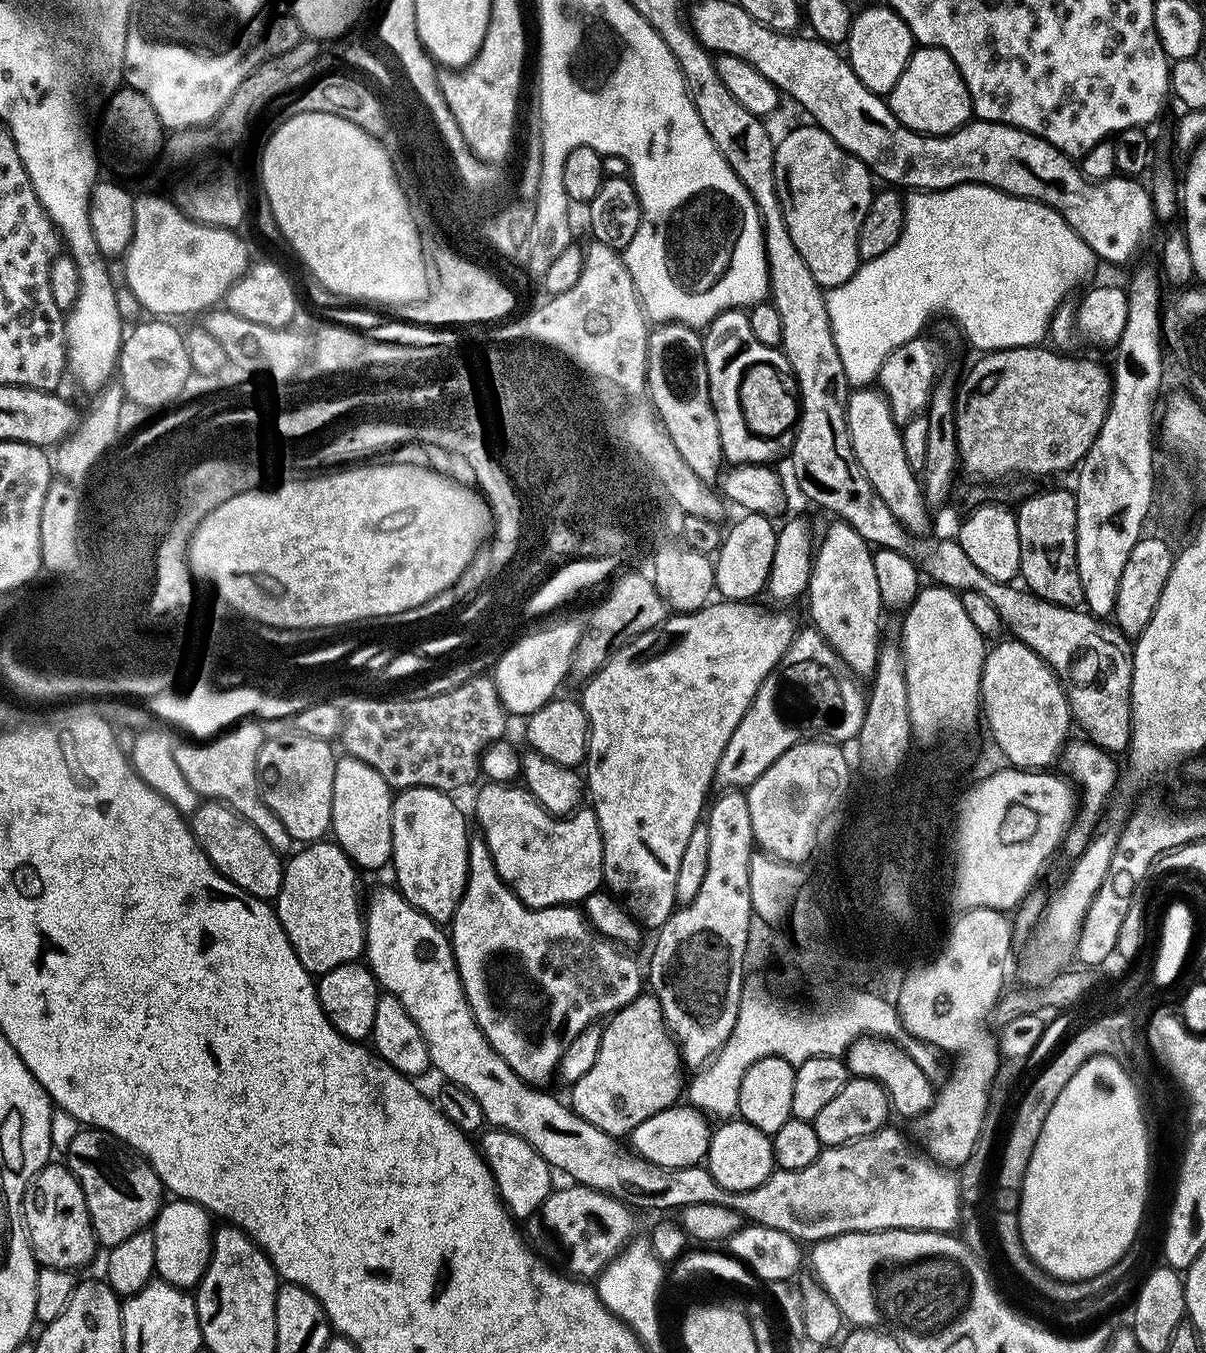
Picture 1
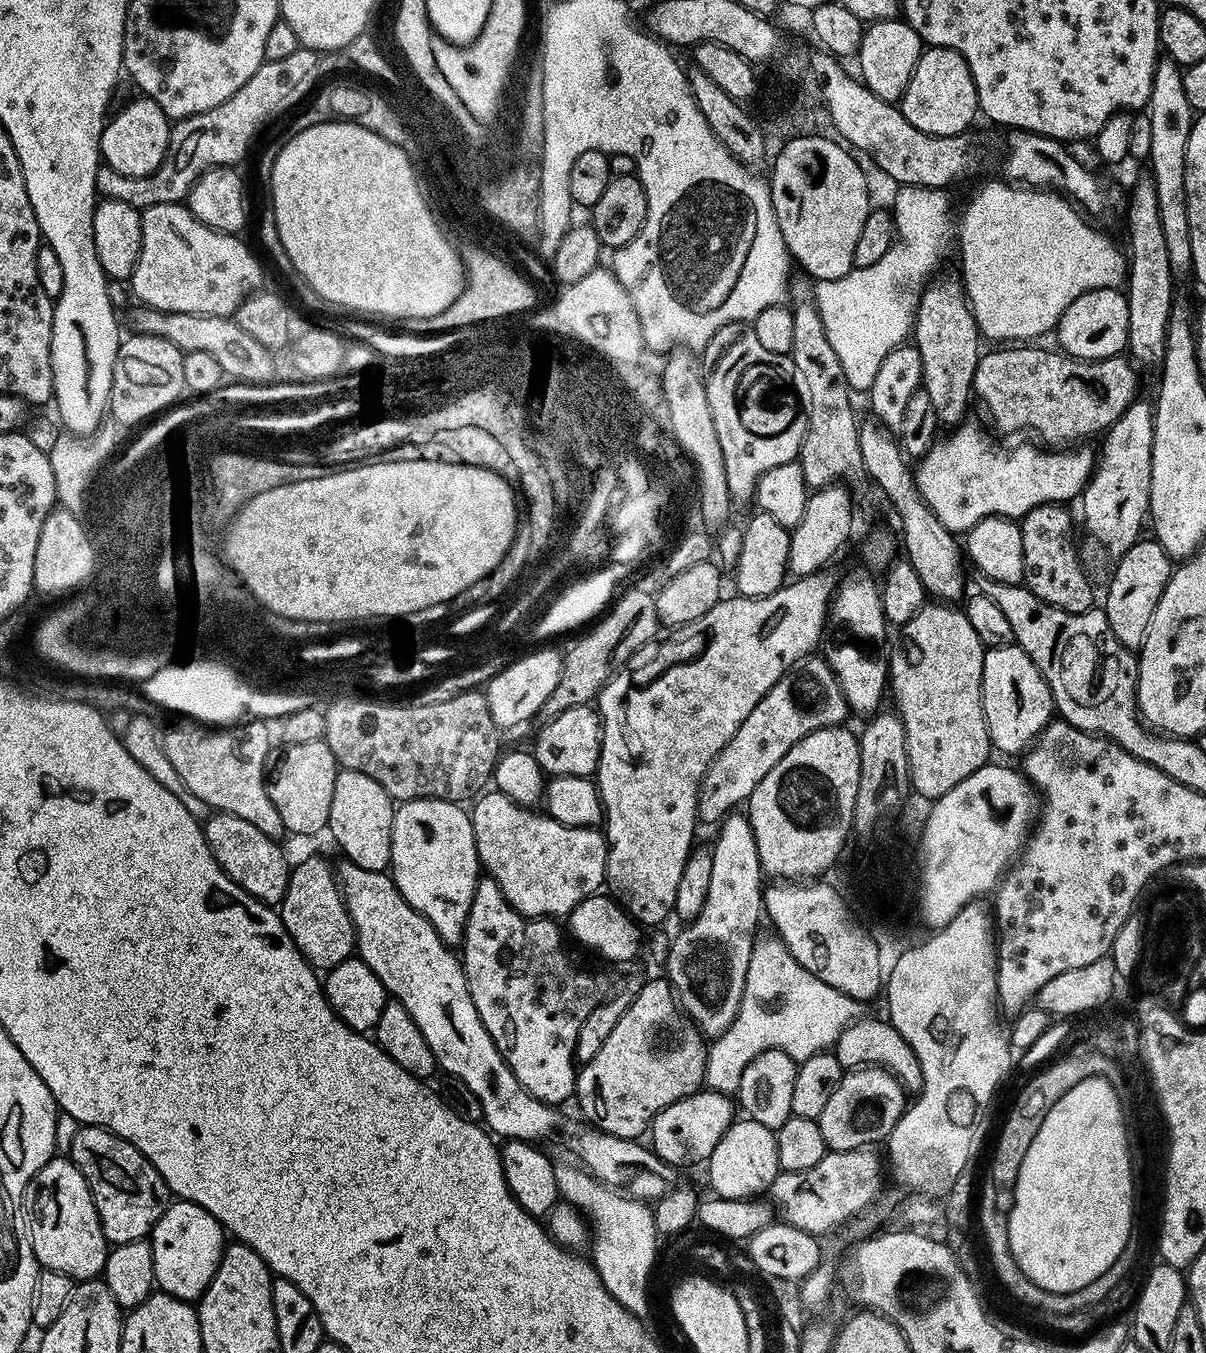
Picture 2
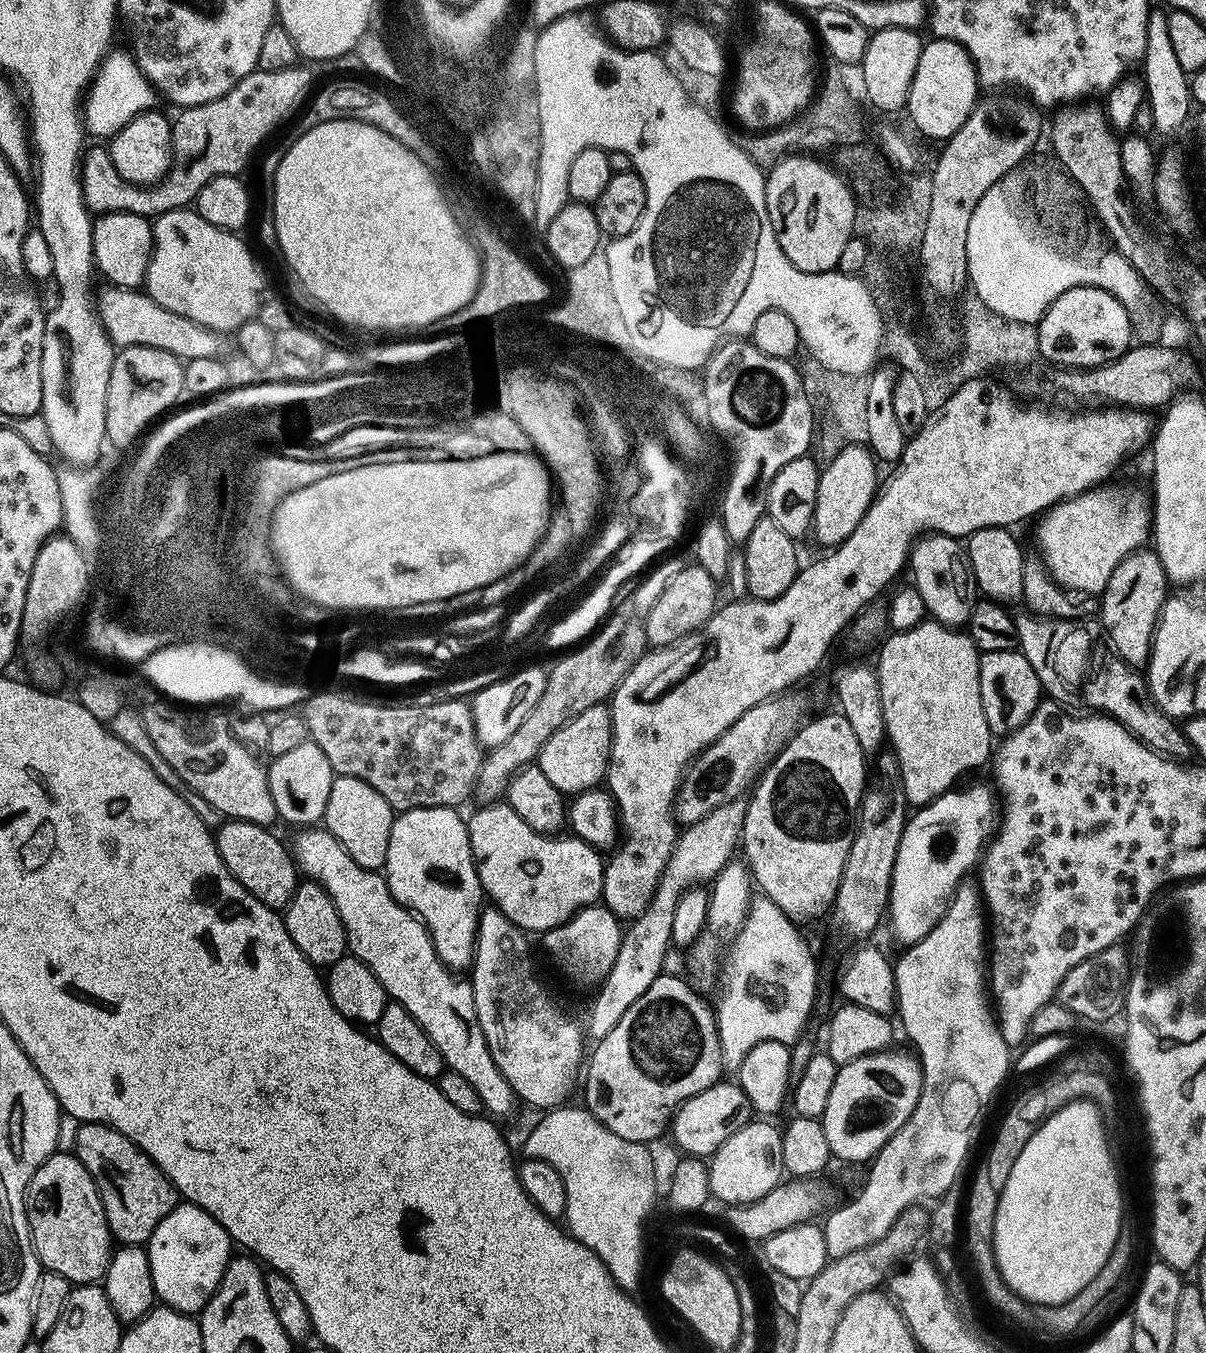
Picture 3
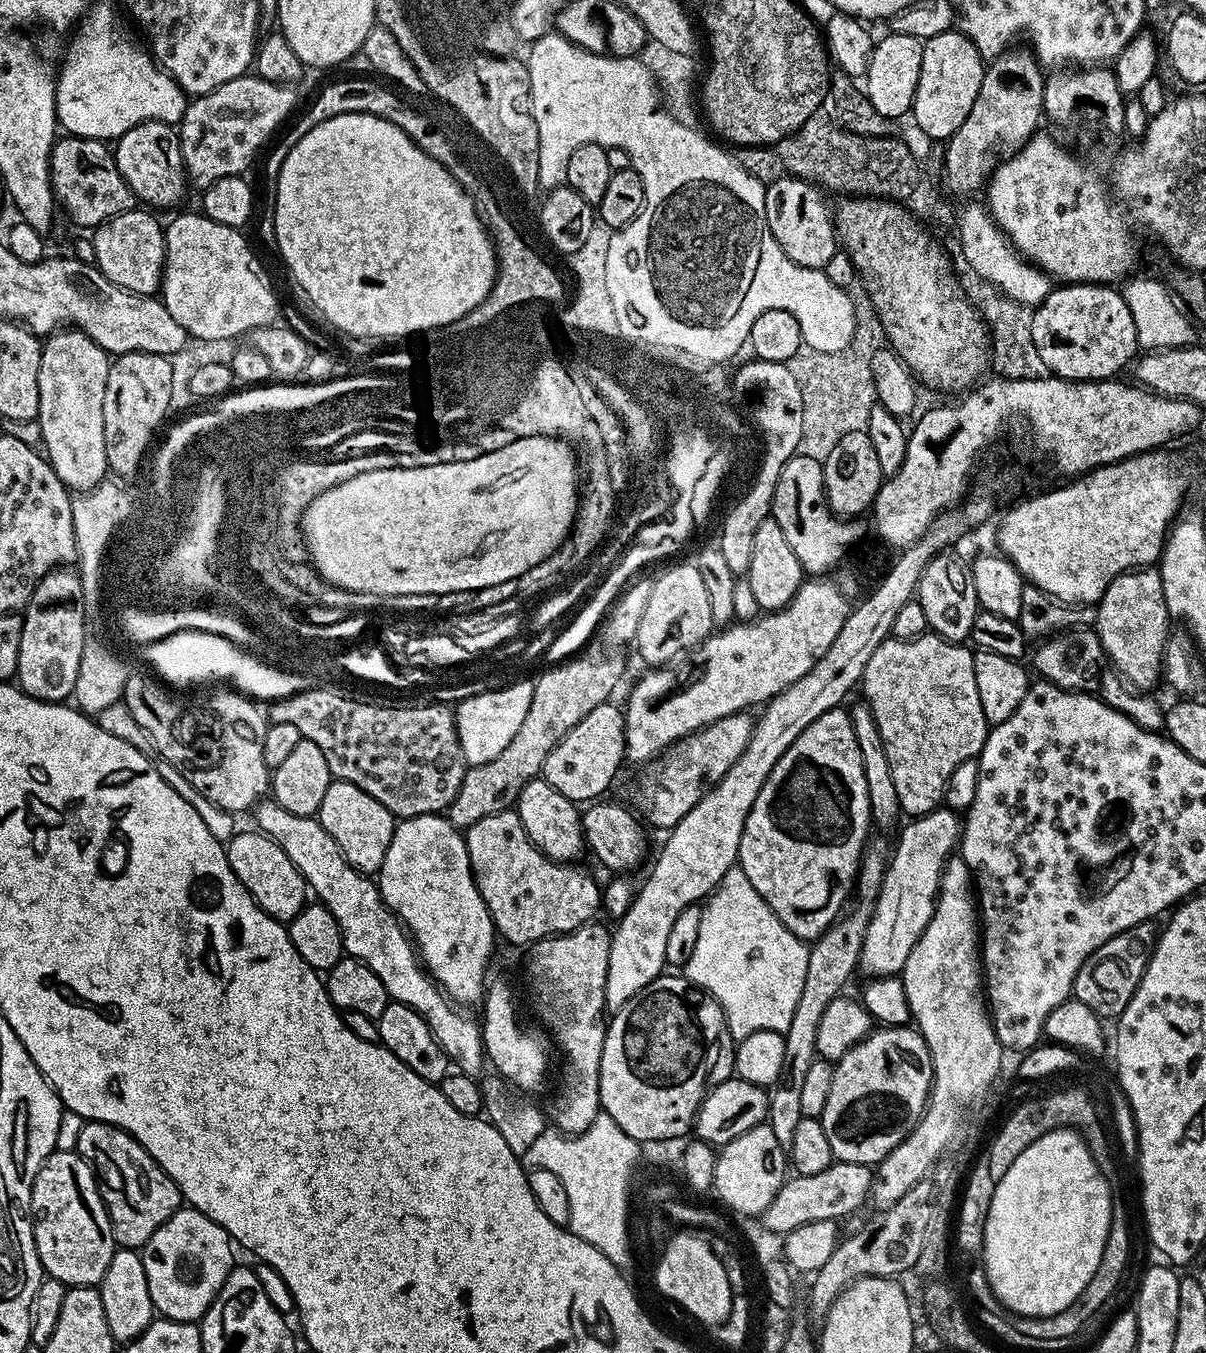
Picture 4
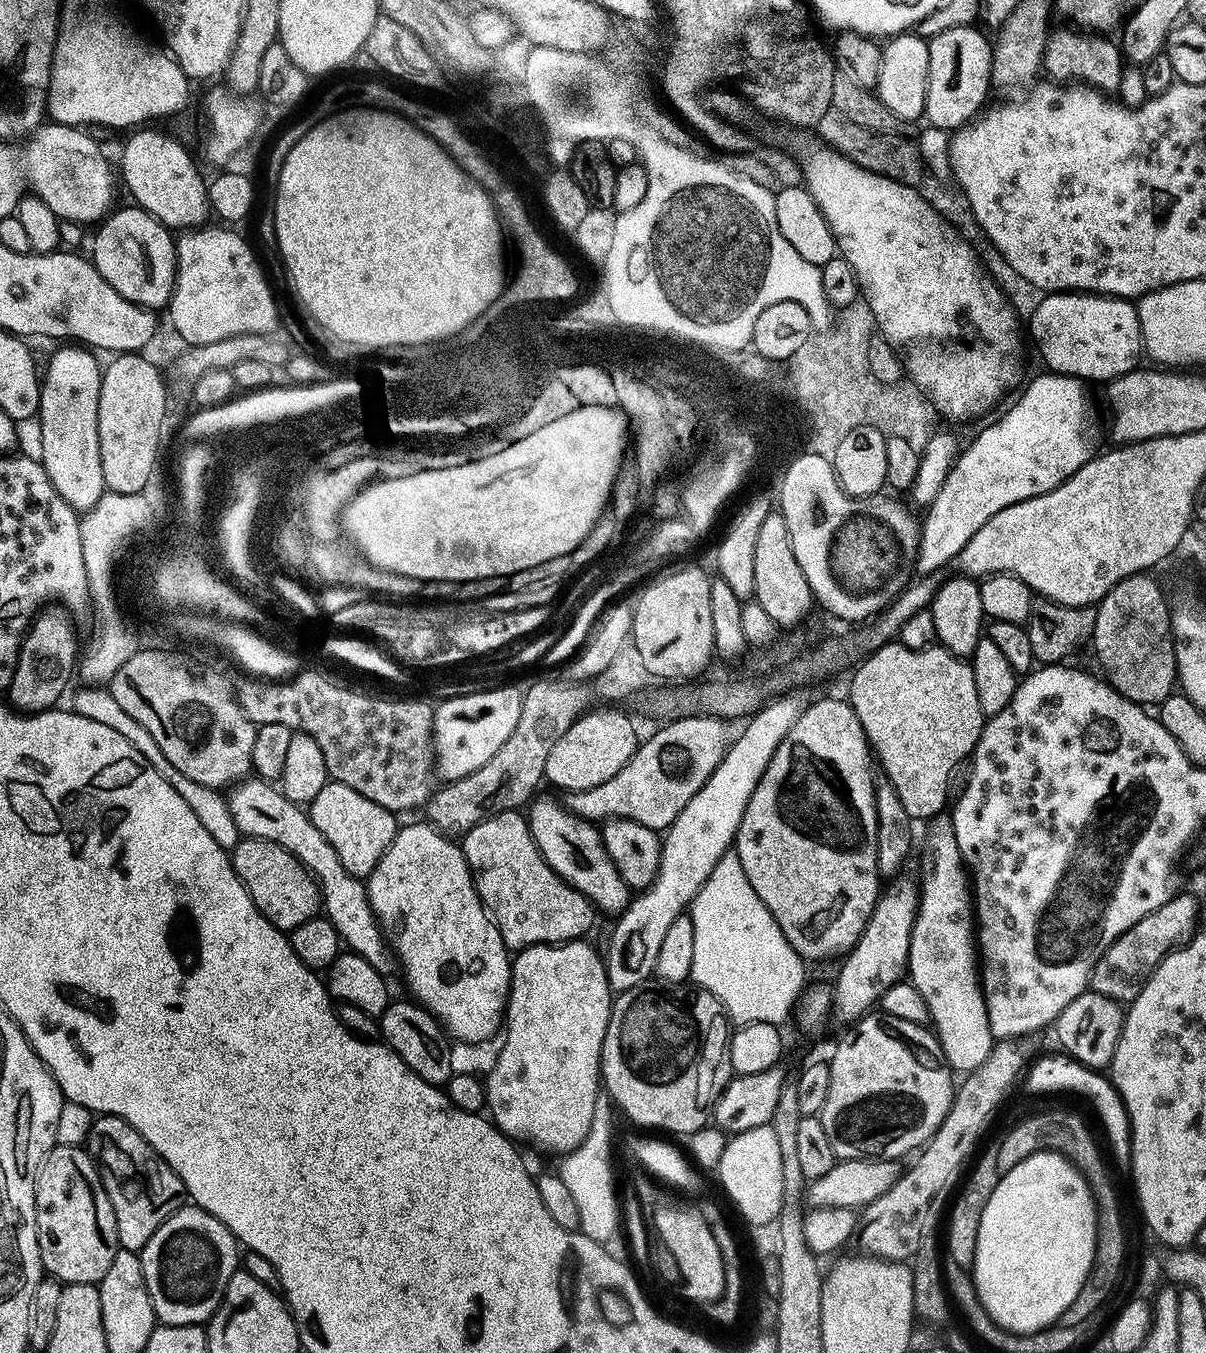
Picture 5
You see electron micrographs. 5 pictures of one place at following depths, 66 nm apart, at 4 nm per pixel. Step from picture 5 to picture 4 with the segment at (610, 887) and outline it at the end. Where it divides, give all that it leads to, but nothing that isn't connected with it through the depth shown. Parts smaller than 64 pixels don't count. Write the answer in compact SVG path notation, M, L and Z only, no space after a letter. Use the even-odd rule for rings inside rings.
M536 777L522 788L514 810L526 830L527 836L551 860L560 863L575 863L586 852L581 811L575 801L559 794L543 777Z

